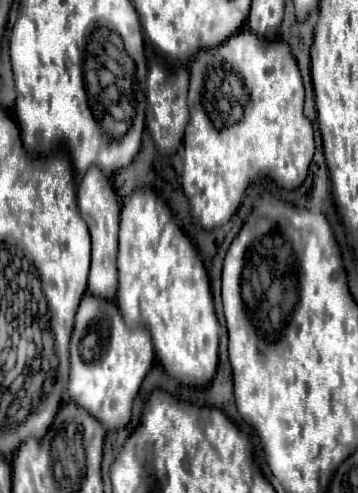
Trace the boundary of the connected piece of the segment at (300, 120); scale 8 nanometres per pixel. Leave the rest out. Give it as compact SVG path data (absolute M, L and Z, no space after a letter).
M244 29L228 37L218 53L224 61L230 63L232 71L242 77L246 89L250 91L250 103L248 103L248 113L244 113L242 105L224 105L224 61L216 57L216 49L212 51L202 49L194 55L190 63L190 93L188 93L190 121L184 133L182 189L184 189L184 195L188 197L192 219L204 229L214 229L224 225L236 213L238 205L242 203L246 187L258 175L270 177L282 189L300 187L308 175L308 167L314 157L314 131L302 111L304 85L302 85L296 57L292 55L290 47L280 39L274 39L274 41L260 39L254 33L248 33Z

